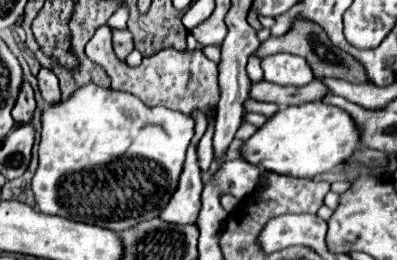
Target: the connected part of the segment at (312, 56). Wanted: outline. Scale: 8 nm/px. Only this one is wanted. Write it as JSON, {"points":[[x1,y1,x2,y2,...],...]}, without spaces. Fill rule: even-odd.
{"points":[[296,17,292,29,286,33,286,35,280,35,280,37,274,37,270,35,262,45,260,49,256,51,258,57,268,57,268,55,274,55,274,53,292,53,292,55,300,55,308,61,310,69,314,71,316,77,338,77,338,79,346,79,350,83,368,83,366,81,366,75,364,75,364,69,362,65,348,53,344,53,342,49,338,49,336,45,332,45,332,41,328,39,328,35,324,33,324,29,308,19,302,19,302,17]]}

